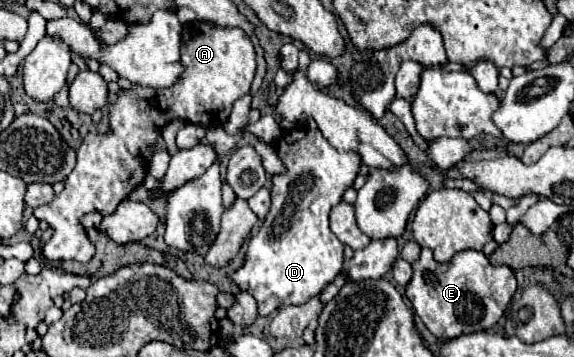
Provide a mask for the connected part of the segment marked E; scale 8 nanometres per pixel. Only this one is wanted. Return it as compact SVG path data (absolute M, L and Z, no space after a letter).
M422 248L412 268L414 276L406 286L406 296L426 328L440 340L492 328L516 292L514 272L508 266L492 266L478 250L458 252L448 264L440 264L432 258L432 250Z

